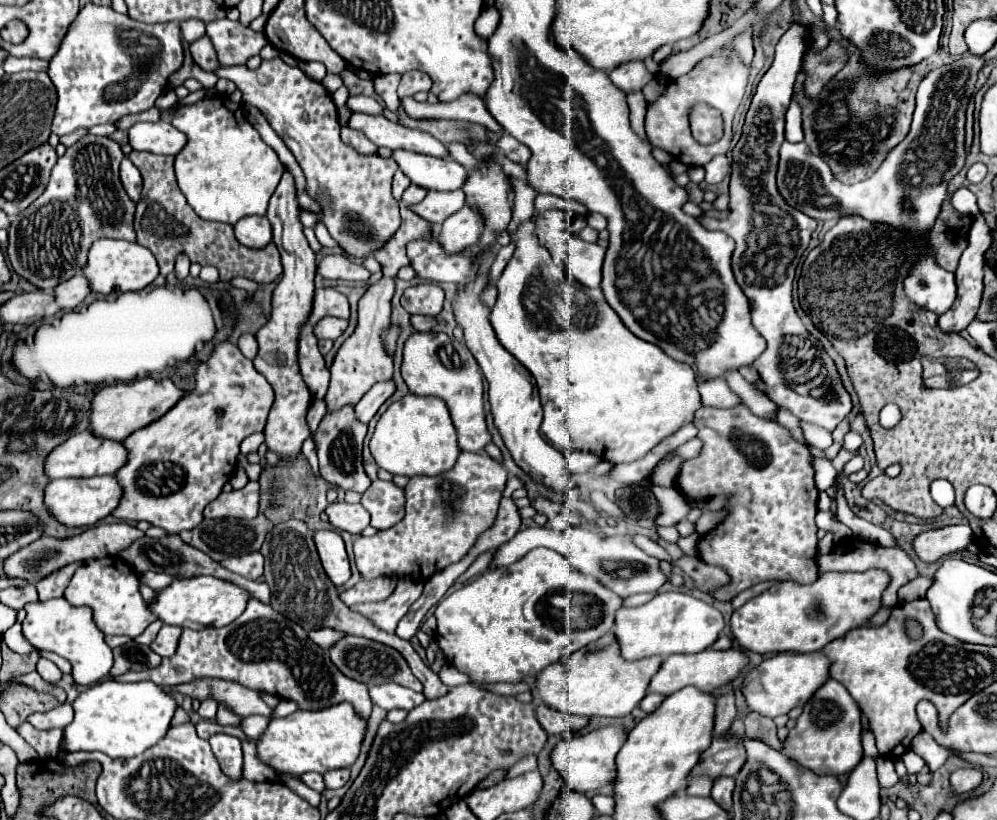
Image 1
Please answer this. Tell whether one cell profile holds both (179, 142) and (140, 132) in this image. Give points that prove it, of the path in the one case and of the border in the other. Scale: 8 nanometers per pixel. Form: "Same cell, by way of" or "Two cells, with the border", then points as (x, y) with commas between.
Same cell, by way of (176, 140)

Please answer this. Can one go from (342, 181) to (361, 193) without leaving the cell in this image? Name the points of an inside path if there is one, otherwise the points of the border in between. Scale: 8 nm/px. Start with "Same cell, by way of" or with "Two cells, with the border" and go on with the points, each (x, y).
Same cell, by way of (345, 189)

